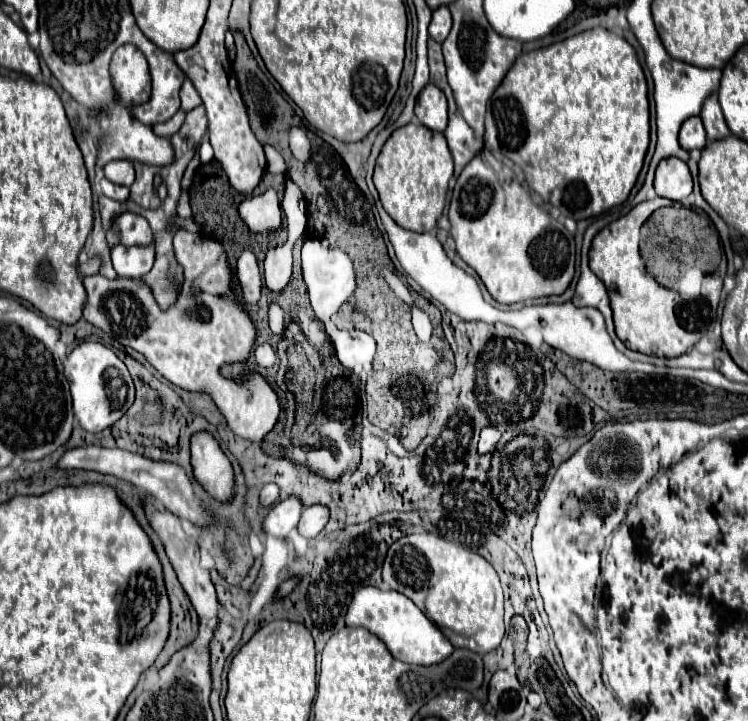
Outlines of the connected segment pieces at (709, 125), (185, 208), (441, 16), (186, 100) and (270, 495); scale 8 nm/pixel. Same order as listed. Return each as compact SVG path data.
M712 94L704 102L700 118L704 122L704 128L706 128L706 134L708 134L708 142L722 140L722 138L730 136L730 130L728 130L728 126L724 122L724 114L722 114L722 108L720 108L720 102L718 102L716 94Z
M181 191L177 206L177 213L180 217L184 219L188 219L192 217L189 194L185 191Z
M440 6L432 12L432 22L430 22L430 36L436 40L436 42L444 42L446 36L450 34L450 28L452 28L452 16L450 16L450 10L448 6Z
M186 79L179 92L180 100L182 100L182 110L192 110L192 108L196 108L196 106L202 106L202 98L200 98L200 94L196 92L196 88L194 88L193 84Z
M266 484L260 490L260 504L266 506L266 508L270 508L276 500L278 500L278 486L276 484Z

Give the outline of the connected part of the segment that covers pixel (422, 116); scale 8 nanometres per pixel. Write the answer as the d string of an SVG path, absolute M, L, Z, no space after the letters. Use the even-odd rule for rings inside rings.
M434 84L424 86L416 102L416 118L426 128L434 132L444 132L448 122L448 106L446 106L446 96L438 86Z

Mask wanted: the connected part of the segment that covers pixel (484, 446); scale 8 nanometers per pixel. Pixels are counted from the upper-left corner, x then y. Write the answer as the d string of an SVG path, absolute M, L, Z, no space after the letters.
M494 426L482 428L482 432L480 432L480 442L478 442L478 452L480 452L480 454L492 452L492 450L496 448L498 440L500 440L500 432L498 432Z

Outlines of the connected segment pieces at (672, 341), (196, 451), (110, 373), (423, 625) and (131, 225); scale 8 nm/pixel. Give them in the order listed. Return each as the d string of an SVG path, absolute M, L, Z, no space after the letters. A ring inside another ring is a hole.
M654 198L638 204L626 216L612 222L604 230L600 230L594 236L592 248L590 248L590 268L606 284L618 338L630 350L662 356L662 358L676 358L682 352L686 352L690 346L698 344L700 338L706 336L716 316L716 308L720 302L720 288L722 288L722 276L710 274L702 288L702 294L698 298L684 300L678 292L660 286L646 272L644 260L638 250L640 226L648 220L648 216L654 210L670 204L674 202L670 202L668 198Z
M194 432L190 436L190 464L194 480L216 500L222 504L230 504L234 500L234 470L210 432Z
M80 342L64 360L64 376L70 384L74 418L86 432L100 432L112 426L134 402L134 382L126 364L100 342Z
M374 586L360 588L354 594L354 600L350 602L350 608L346 612L346 626L362 626L362 628L370 630L376 638L380 638L386 644L388 652L394 658L398 658L402 662L410 662L410 664L430 666L430 664L442 662L454 650L454 646L424 616L424 612L418 610L418 606L414 602L410 602L406 596L402 596L400 592L394 592L394 590L382 592Z
M124 212L114 218L114 224L118 226L120 244L150 244L152 242L152 230L144 216Z

